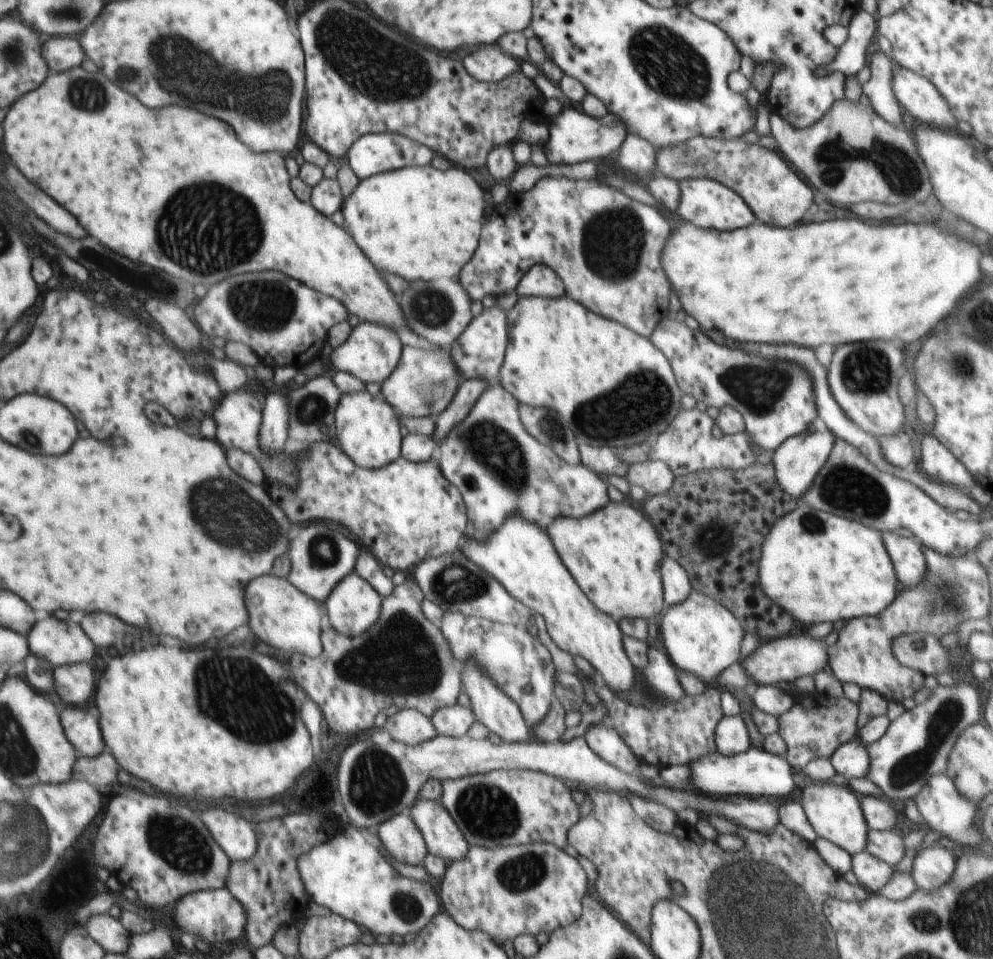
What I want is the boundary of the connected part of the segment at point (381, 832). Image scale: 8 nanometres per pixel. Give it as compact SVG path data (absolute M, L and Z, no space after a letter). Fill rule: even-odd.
M409 812L392 815L377 827L377 833L381 844L398 862L423 864L427 846Z

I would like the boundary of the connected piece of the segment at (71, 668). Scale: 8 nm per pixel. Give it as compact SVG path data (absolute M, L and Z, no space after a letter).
M88 663L57 666L53 671L55 692L66 706L82 706L94 694L94 676Z

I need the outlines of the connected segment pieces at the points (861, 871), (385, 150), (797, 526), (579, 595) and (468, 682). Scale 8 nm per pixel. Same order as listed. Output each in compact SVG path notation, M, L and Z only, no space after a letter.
M866 850L851 855L851 865L858 882L870 892L878 892L895 873L893 867Z
M370 133L358 137L344 157L354 174L361 181L378 173L398 170L404 167L423 167L430 165L434 154L432 149L400 133Z
M806 503L781 516L769 530L762 546L758 566L758 582L763 593L788 612L804 630L820 622L877 617L896 598L897 579L893 562L884 546L882 533L870 527L826 511L819 511Z
M520 513L511 514L486 542L476 542L466 536L462 554L495 578L514 600L541 614L546 621L550 638L571 657L584 658L595 670L601 683L615 693L632 686L634 668L623 648L618 620L598 610L579 589L571 577L548 536L547 531L526 522Z
M473 661L462 663L463 684L469 696L475 720L483 724L489 732L500 736L505 743L526 743L528 740L528 726L518 708L518 705L509 699L499 688L490 681L486 675Z

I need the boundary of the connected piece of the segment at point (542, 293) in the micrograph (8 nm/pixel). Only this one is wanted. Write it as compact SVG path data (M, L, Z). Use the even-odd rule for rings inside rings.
M542 265L530 267L516 288L519 296L560 299L564 294L563 284L554 270Z

